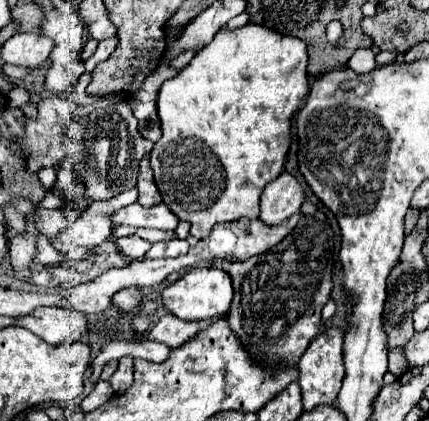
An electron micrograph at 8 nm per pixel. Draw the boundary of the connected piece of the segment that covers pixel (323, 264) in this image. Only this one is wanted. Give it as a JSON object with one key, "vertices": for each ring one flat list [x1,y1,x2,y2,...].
{"vertices":[[324,210,302,216,294,232,272,250,244,262,212,260,204,266,222,268,230,274,234,300,228,312,230,328,242,336,242,344,262,360,290,360,298,364,308,344,320,332,322,306,332,292,334,230]]}

